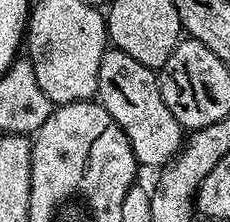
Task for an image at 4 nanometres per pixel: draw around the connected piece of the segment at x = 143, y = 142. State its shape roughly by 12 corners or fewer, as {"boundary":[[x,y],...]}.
{"boundary":[[119,48],[100,58],[97,99],[143,169],[184,143],[159,73]]}

